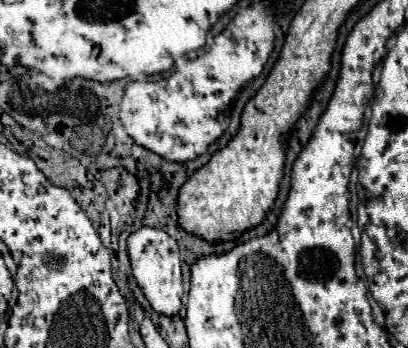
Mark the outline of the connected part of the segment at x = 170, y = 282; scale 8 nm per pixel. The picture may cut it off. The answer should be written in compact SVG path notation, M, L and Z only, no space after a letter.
M141 226L127 238L127 256L131 262L133 276L143 290L145 298L149 300L151 308L159 314L173 316L181 308L181 296L183 296L183 284L181 284L181 260L179 260L179 248L177 242L163 230Z

